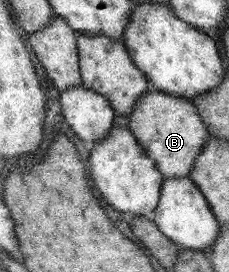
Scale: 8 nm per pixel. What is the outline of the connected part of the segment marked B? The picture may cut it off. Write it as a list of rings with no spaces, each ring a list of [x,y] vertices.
[[[154,89],[148,90],[138,99],[137,106],[128,114],[127,127],[148,156],[161,171],[164,178],[188,177],[194,162],[209,142],[209,132],[201,120],[197,107],[190,100],[175,97]]]

